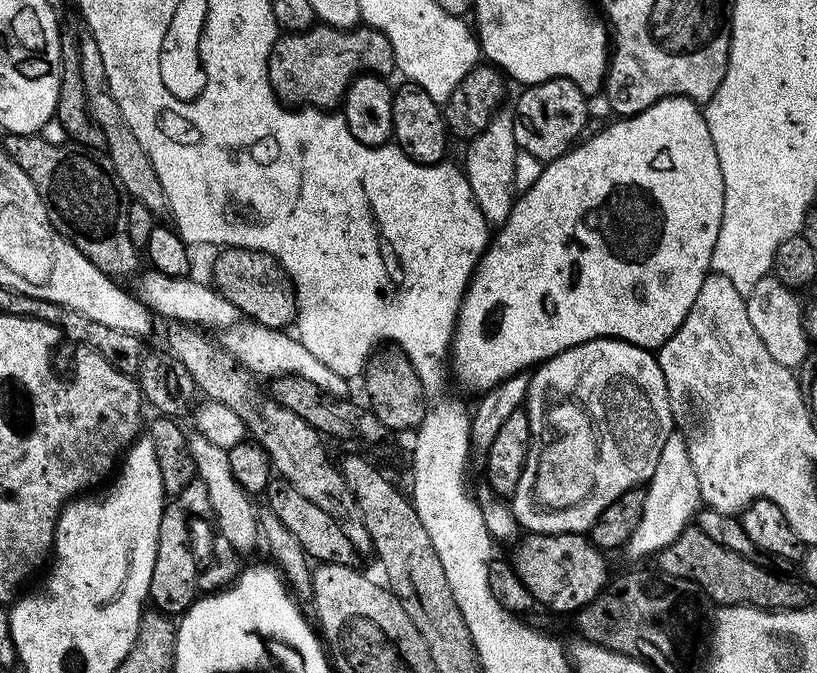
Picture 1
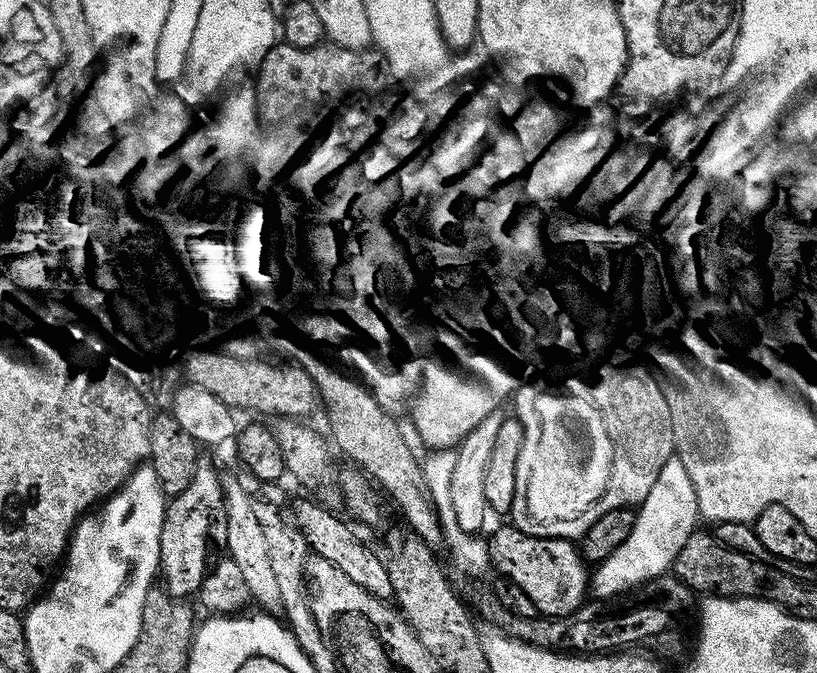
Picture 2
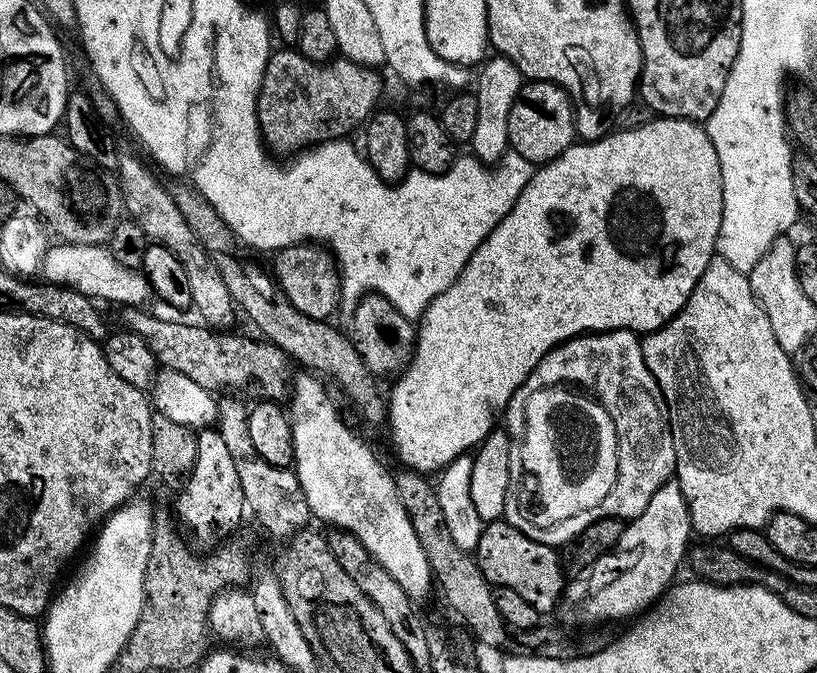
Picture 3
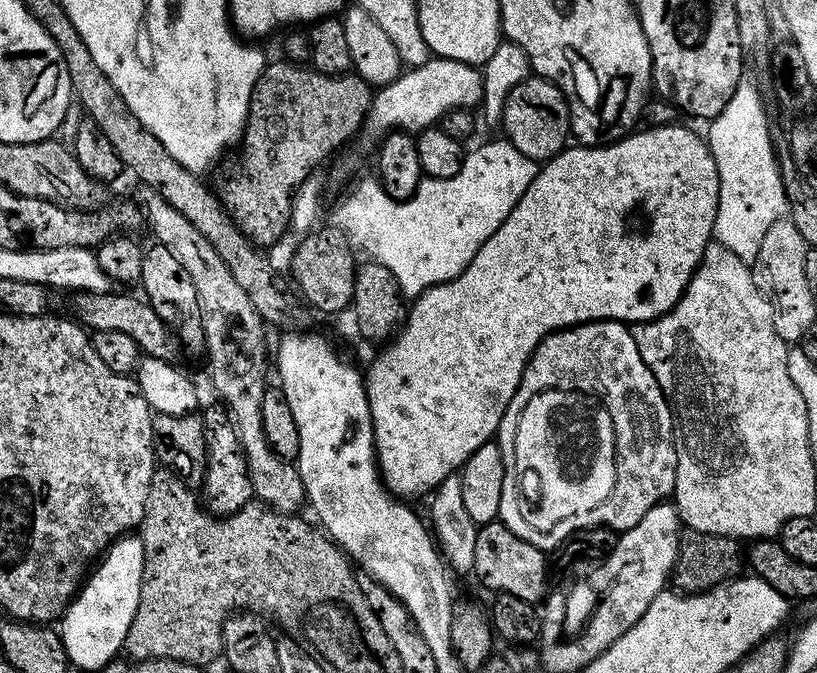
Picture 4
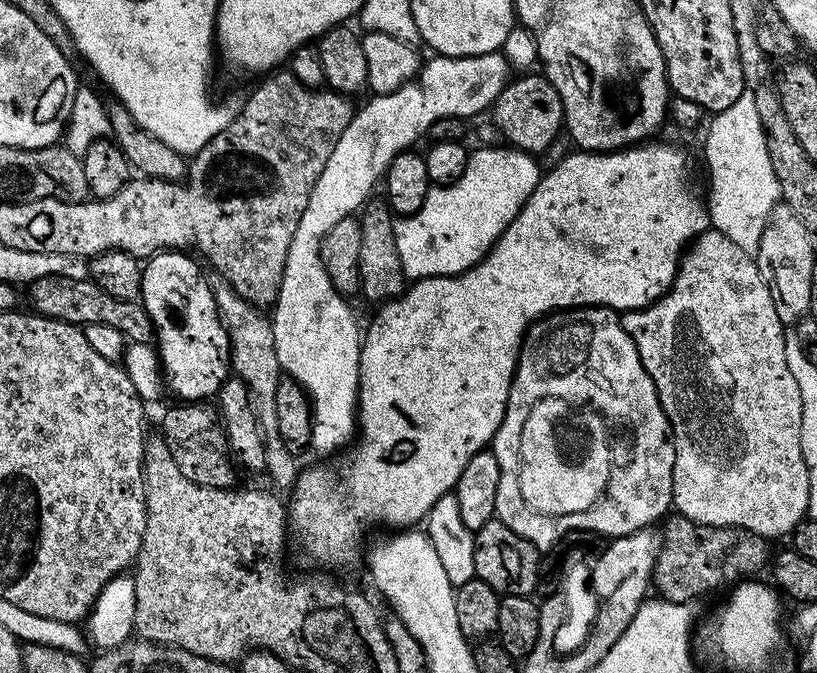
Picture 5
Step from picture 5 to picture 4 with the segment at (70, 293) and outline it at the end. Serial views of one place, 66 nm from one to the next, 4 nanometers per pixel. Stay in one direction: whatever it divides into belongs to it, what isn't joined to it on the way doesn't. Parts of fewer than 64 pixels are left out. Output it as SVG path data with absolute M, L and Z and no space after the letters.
M113 290L110 292L77 292L75 319L79 321L85 329L97 332L98 330L119 330L121 334L126 334L134 338L134 342L139 346L141 353L154 358L162 358L169 362L175 361L177 337L173 329L165 324L164 320L143 295L131 296L128 290Z

